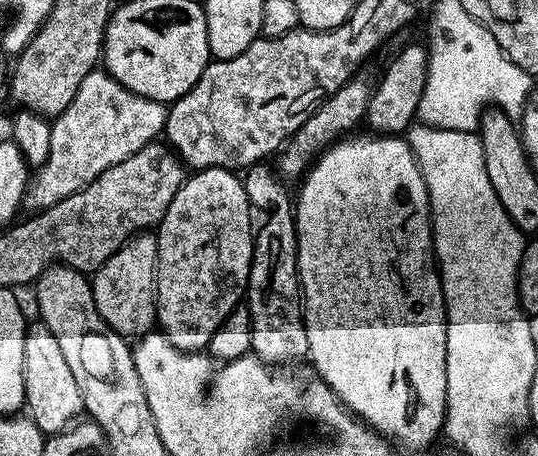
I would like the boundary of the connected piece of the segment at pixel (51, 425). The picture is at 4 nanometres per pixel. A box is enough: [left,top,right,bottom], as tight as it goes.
[22,323,84,435]

